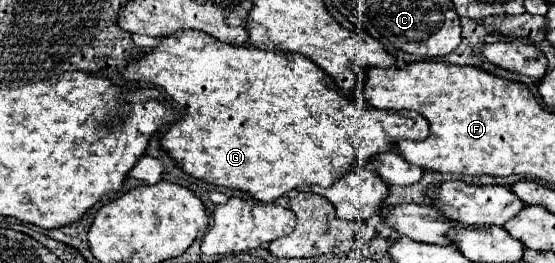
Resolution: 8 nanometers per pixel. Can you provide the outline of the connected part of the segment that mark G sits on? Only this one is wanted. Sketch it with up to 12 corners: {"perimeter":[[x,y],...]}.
{"perimeter":[[164,38],[122,76],[186,108],[184,172],[276,202],[328,188],[420,112],[306,56]]}

